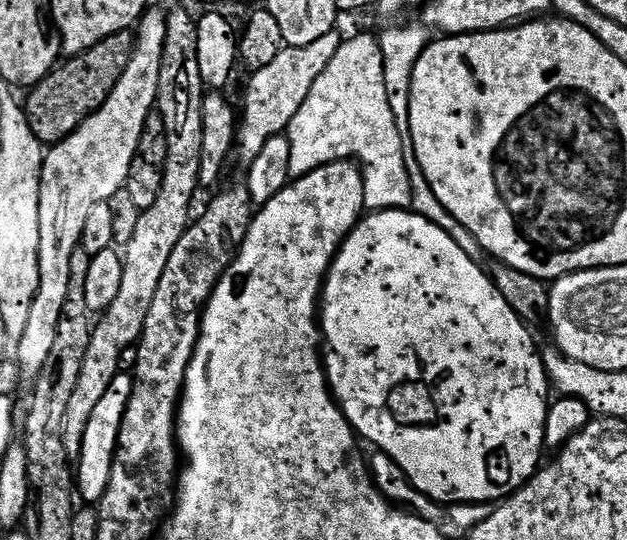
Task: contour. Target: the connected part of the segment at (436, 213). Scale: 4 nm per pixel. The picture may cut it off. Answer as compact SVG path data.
M419 23L416 25L391 25L383 34L378 34L377 40L381 47L381 59L385 67L385 95L389 95L389 107L393 107L393 123L397 123L397 131L401 131L401 139L403 140L401 151L405 155L405 167L409 171L411 209L421 214L425 219L429 219L429 223L441 227L441 231L449 234L453 243L457 243L457 247L461 247L461 251L465 251L465 255L469 255L480 263L486 262L489 255L483 250L481 243L477 243L477 239L472 233L461 223L457 223L457 219L453 219L453 215L449 215L449 211L443 206L441 199L437 199L437 195L433 195L413 151L413 139L409 127L411 80L413 79L413 67L417 67L417 59L427 50L429 44L428 30Z

